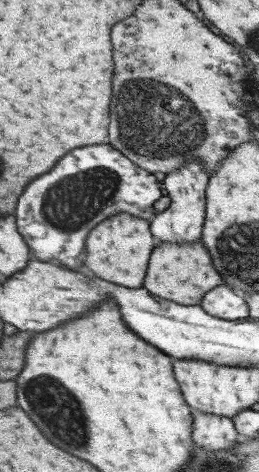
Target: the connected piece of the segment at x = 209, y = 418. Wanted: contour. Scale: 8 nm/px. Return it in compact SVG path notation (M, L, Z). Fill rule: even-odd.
M192 410L191 415L193 415L192 440L203 450L209 452L231 450L241 439L232 419L199 410Z

